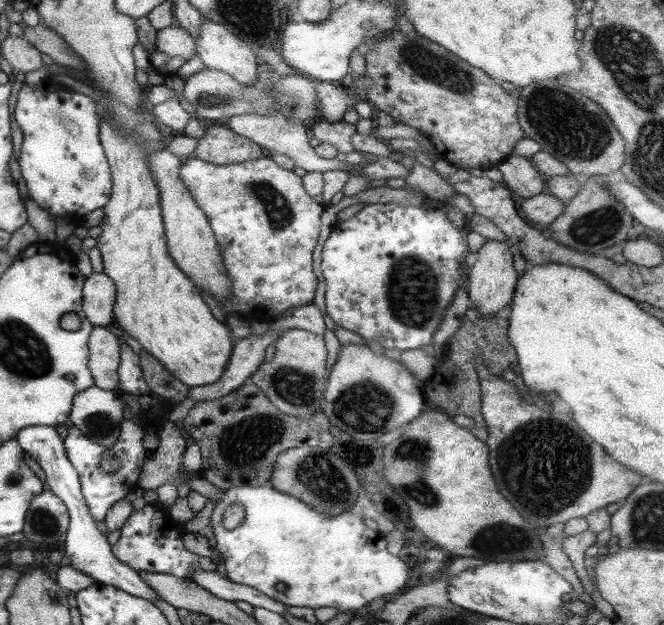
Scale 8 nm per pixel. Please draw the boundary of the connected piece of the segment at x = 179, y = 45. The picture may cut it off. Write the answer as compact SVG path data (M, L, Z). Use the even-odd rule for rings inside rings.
M176 24L157 30L156 50L167 57L181 56L187 60L194 55L194 38Z

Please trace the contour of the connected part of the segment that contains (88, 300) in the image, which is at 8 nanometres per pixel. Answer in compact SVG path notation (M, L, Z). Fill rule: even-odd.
M92 272L82 286L82 311L92 326L112 327L112 308L116 290L114 282L102 272Z

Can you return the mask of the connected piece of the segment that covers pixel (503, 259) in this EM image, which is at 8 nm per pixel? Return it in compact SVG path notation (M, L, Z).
M485 239L475 252L476 259L472 261L466 275L466 291L475 311L482 317L501 312L511 302L518 281L511 259L512 249L506 242Z

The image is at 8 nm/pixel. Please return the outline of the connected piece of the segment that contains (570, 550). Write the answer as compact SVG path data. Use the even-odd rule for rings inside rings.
M586 530L577 536L565 536L561 542L561 550L565 553L565 556L571 562L575 574L582 583L584 588L585 598L592 591L591 581L588 580L583 565L587 557L585 556L585 550L589 546L593 546L595 543L595 534Z

